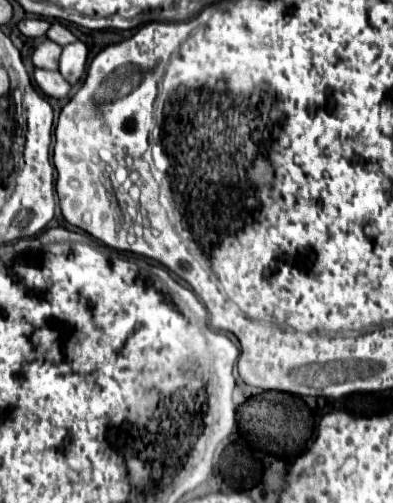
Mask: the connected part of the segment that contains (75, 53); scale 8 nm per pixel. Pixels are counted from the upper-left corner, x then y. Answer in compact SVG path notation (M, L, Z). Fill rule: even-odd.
M81 41L69 43L63 47L61 59L59 59L59 71L71 85L75 85L85 71L85 61L87 61L85 43L81 43Z

